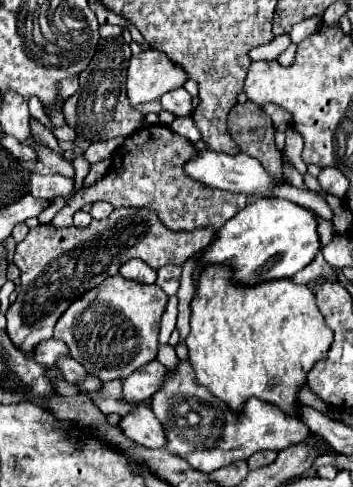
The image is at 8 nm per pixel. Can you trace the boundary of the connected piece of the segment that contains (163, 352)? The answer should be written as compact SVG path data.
M160 344L158 346L158 358L156 358L160 364L164 364L168 370L176 370L176 364L178 364L178 356L174 352L174 348L170 344Z

